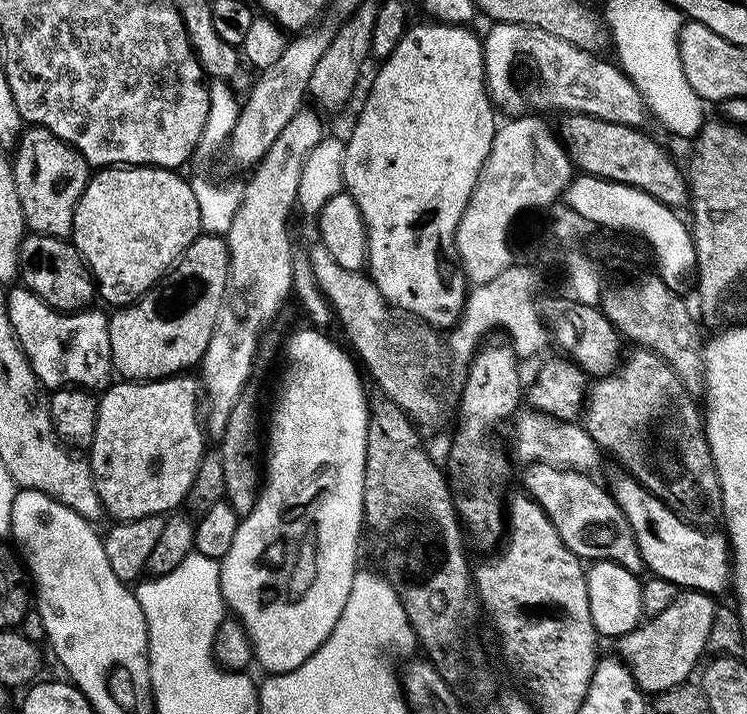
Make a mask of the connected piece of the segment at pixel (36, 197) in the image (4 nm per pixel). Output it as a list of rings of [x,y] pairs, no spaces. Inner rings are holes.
[[[28,126],[20,133],[19,140],[14,145],[14,155],[11,157],[14,186],[18,186],[18,202],[22,202],[24,223],[32,232],[40,232],[44,236],[71,237],[74,210],[78,206],[78,198],[82,198],[82,190],[86,190],[90,175],[90,166],[81,158],[76,149],[62,142],[50,130]]]

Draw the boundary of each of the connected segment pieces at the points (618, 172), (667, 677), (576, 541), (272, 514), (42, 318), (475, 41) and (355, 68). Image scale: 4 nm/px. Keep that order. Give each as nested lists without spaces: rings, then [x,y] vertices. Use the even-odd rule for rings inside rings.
[[[568,114],[561,120],[564,121],[560,124],[560,132],[558,128],[559,139],[569,160],[581,173],[634,186],[673,210],[680,210],[683,204],[685,207],[689,203],[690,185],[685,173],[681,169],[679,172],[671,158],[644,130],[579,114]]]
[[[684,590],[677,595],[666,610],[657,616],[649,616],[637,628],[630,630],[626,635],[615,641],[615,655],[630,670],[637,688],[645,694],[655,694],[662,690],[670,690],[670,686],[678,686],[689,679],[688,676],[701,663],[700,655],[705,655],[710,638],[710,626],[714,626],[714,614],[718,607],[717,601],[706,592]]]
[[[529,464],[523,469],[523,491],[532,497],[538,506],[554,522],[558,538],[579,556],[581,561],[609,560],[622,565],[626,570],[640,574],[645,571],[644,559],[636,545],[634,530],[626,522],[626,514],[616,504],[607,487],[602,488],[591,475],[574,472],[571,468],[555,468],[549,464]]]
[[[312,326],[296,331],[286,344],[286,366],[284,377],[280,380],[280,393],[276,396],[276,405],[272,408],[272,417],[268,420],[268,436],[266,432],[266,471],[262,476],[262,487],[256,497],[254,510],[242,517],[238,526],[238,534],[234,534],[234,543],[230,545],[230,554],[226,554],[220,563],[221,593],[227,611],[235,619],[246,626],[252,643],[252,655],[255,663],[265,668],[265,673],[279,674],[289,672],[322,642],[334,630],[334,622],[338,622],[338,614],[342,614],[342,606],[346,606],[346,598],[350,598],[352,583],[358,571],[356,565],[356,551],[360,548],[360,528],[365,527],[364,522],[364,479],[366,478],[366,434],[368,433],[368,402],[369,397],[364,396],[364,384],[360,381],[361,369],[357,366],[355,359],[349,351],[338,346],[332,339],[328,338],[325,331]]]
[[[23,286],[8,292],[8,313],[14,334],[30,362],[30,370],[45,389],[103,390],[114,376],[110,350],[109,313],[89,306],[78,312],[59,312]]]
[[[427,22],[428,24],[413,23],[404,33],[402,42],[394,46],[394,54],[390,54],[379,65],[376,77],[372,80],[372,89],[356,116],[356,125],[352,133],[346,136],[344,146],[344,161],[342,162],[342,174],[344,175],[344,188],[358,202],[358,210],[362,210],[362,222],[366,222],[366,234],[368,235],[368,263],[367,275],[378,286],[378,290],[388,303],[402,312],[410,312],[419,320],[424,320],[437,330],[448,330],[460,319],[460,313],[464,310],[466,299],[466,277],[458,263],[456,254],[456,231],[458,222],[466,210],[466,206],[472,197],[474,186],[478,182],[478,174],[490,154],[490,146],[496,137],[498,116],[488,98],[488,89],[484,83],[484,45],[479,35],[471,32],[471,27],[459,24],[441,24],[439,22]]]
[[[362,2],[347,17],[343,25],[337,27],[330,46],[326,46],[326,54],[318,58],[318,66],[314,66],[314,74],[310,74],[308,83],[308,96],[313,100],[317,109],[325,113],[336,112],[352,96],[356,83],[360,80],[360,71],[364,63],[372,56],[372,35],[374,34],[374,18],[376,17],[377,5]]]

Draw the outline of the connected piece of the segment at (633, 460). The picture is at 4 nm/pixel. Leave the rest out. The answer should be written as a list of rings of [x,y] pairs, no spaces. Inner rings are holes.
[[[636,350],[632,357],[625,359],[620,367],[612,373],[611,376],[601,376],[589,387],[586,393],[586,403],[582,413],[582,423],[584,429],[590,433],[594,438],[596,447],[603,450],[607,455],[612,455],[618,463],[621,464],[621,469],[626,470],[627,475],[633,476],[636,481],[641,484],[646,490],[650,490],[656,497],[659,498],[670,511],[675,512],[676,515],[681,516],[683,520],[687,520],[693,526],[708,526],[712,519],[719,517],[722,512],[722,505],[720,503],[720,483],[718,482],[718,474],[714,470],[714,462],[710,454],[710,446],[708,439],[704,433],[704,421],[702,419],[701,409],[694,401],[693,393],[685,388],[683,382],[678,378],[678,374],[674,374],[674,370],[667,362],[664,361],[658,354],[647,350]]]

